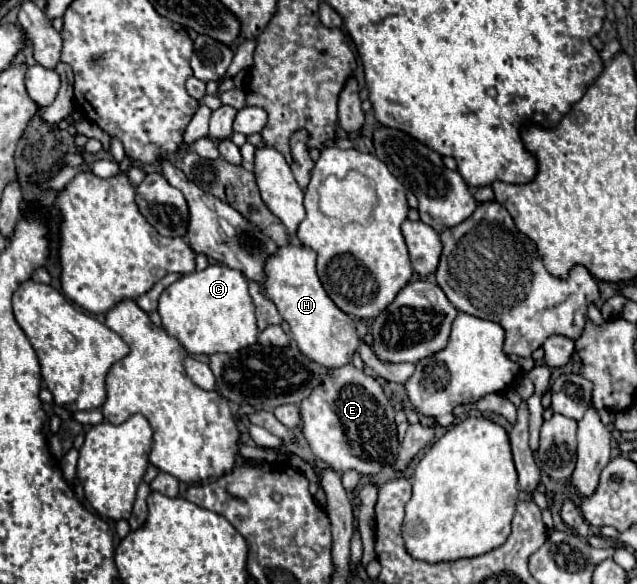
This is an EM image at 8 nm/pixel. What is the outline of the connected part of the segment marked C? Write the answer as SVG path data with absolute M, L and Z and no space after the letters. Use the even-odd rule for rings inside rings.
M209 264L205 270L191 272L173 282L159 298L159 316L165 332L177 338L191 354L229 354L253 346L259 338L247 278L225 264Z

